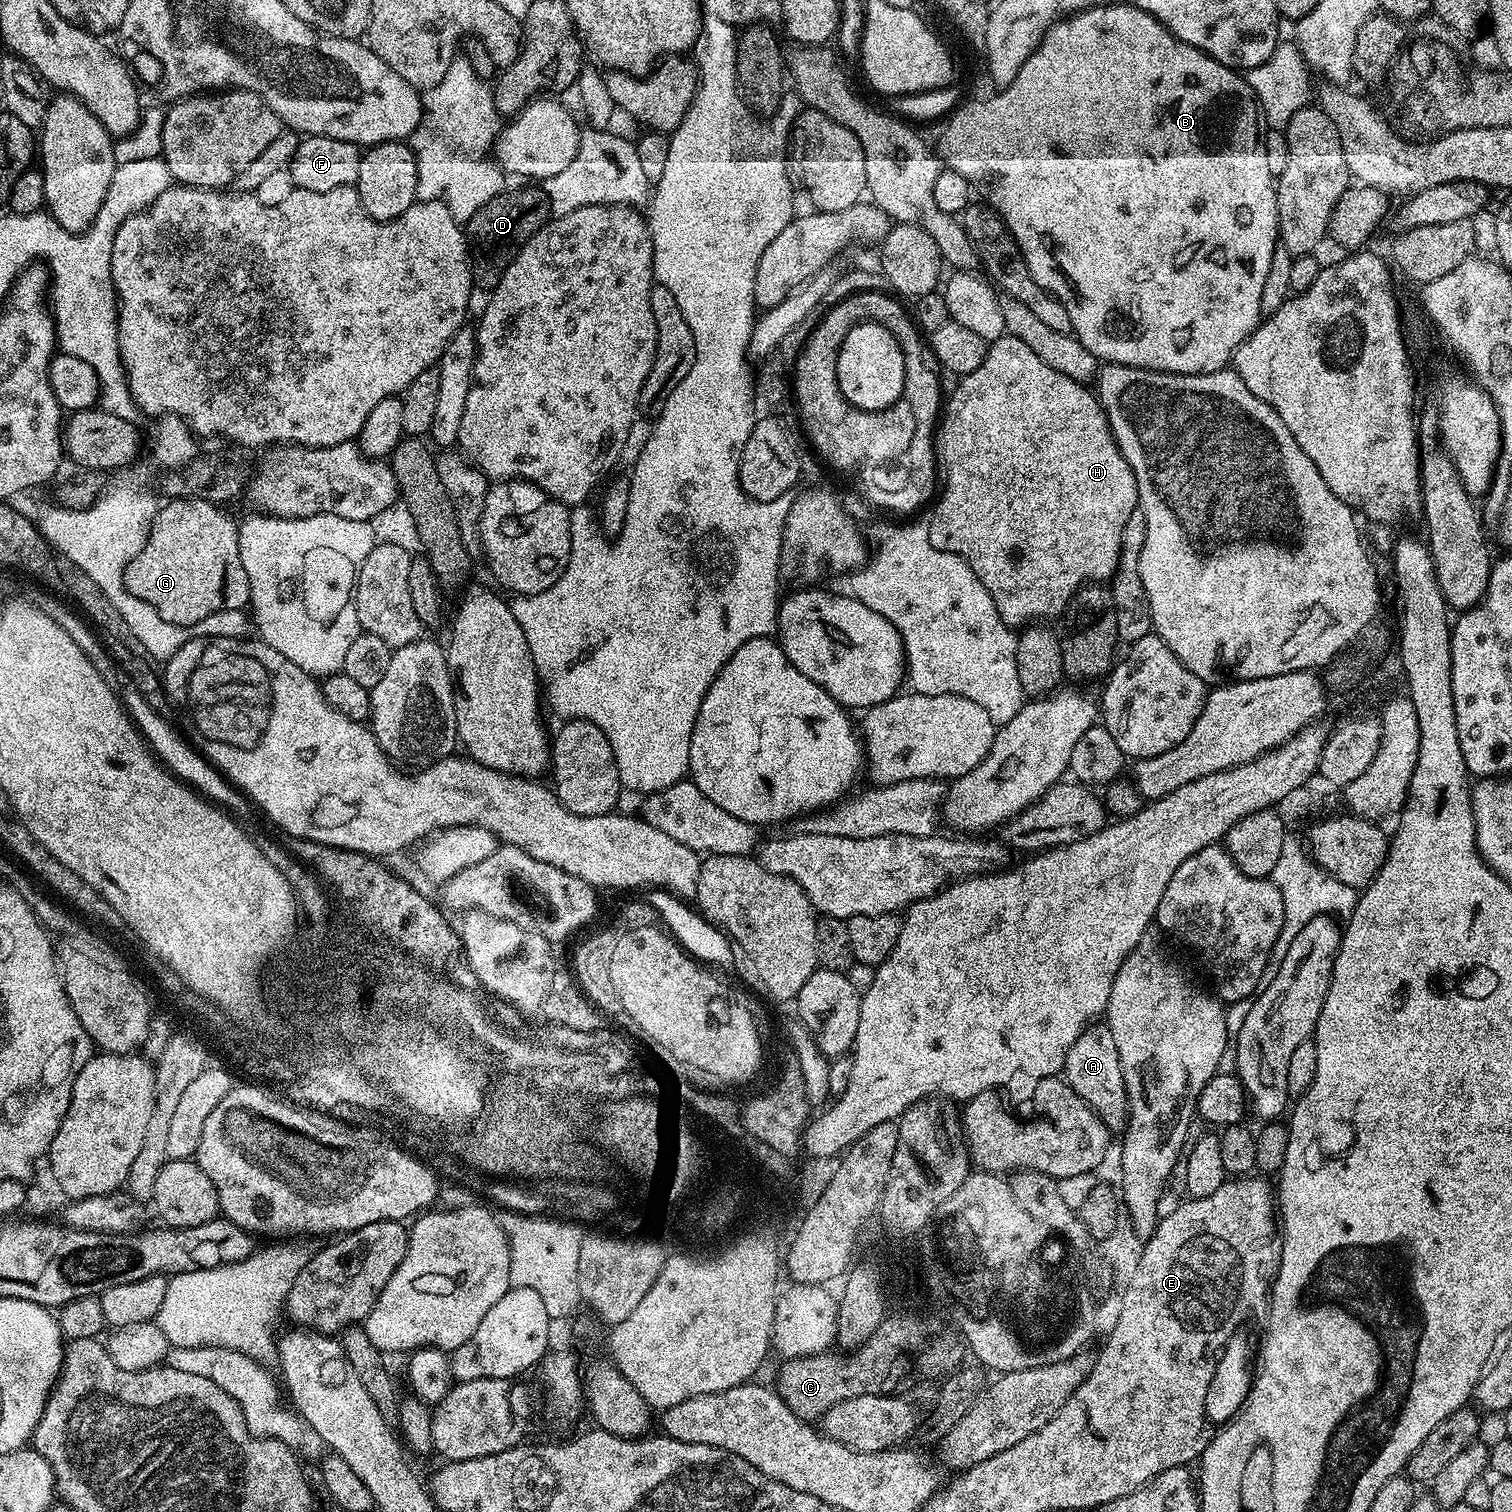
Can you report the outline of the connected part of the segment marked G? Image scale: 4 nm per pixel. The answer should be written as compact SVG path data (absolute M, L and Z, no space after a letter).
M172 498L152 520L142 554L128 563L124 585L134 598L150 602L166 622L186 626L205 623L215 612L236 614L250 604L250 582L240 557L240 530L225 509L209 500Z

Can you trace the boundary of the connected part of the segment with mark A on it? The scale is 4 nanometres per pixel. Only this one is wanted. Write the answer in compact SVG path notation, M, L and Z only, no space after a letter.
M1093 1022L1084 1029L1084 1033L1074 1042L1074 1046L1068 1051L1068 1057L1064 1063L1063 1079L1076 1091L1081 1098L1098 1114L1098 1118L1109 1130L1124 1130L1128 1126L1128 1095L1126 1094L1126 1082L1122 1076L1122 1062L1118 1058L1118 1046L1114 1043L1114 1034L1110 1034L1107 1023Z

